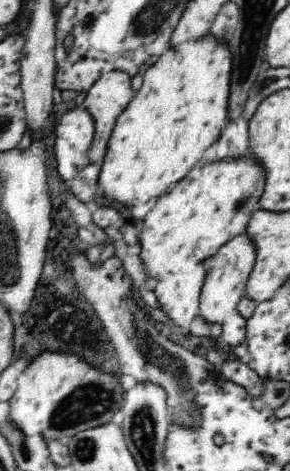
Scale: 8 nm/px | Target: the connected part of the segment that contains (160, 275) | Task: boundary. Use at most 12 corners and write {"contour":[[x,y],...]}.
{"contour":[[251,157],[203,161],[139,224],[155,283],[204,263],[260,209]]}

